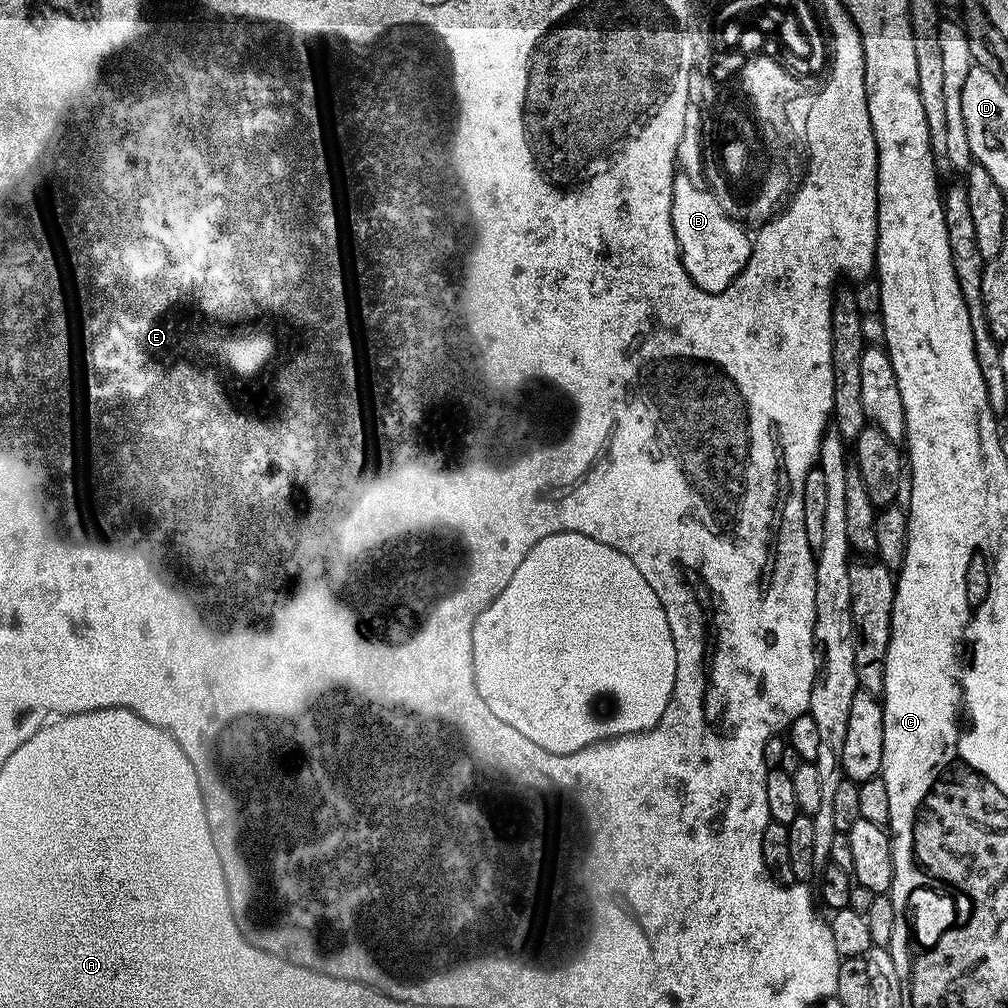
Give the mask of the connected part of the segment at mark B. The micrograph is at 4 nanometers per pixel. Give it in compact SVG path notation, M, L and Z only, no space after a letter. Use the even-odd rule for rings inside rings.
M684 172L677 173L675 184L672 187L672 225L674 226L676 243L680 248L680 257L683 260L684 269L690 274L691 280L700 289L708 293L720 293L732 284L732 281L740 275L745 264L751 259L752 240L749 239L745 227L728 216L716 196L711 191L703 190L696 186L691 178Z

